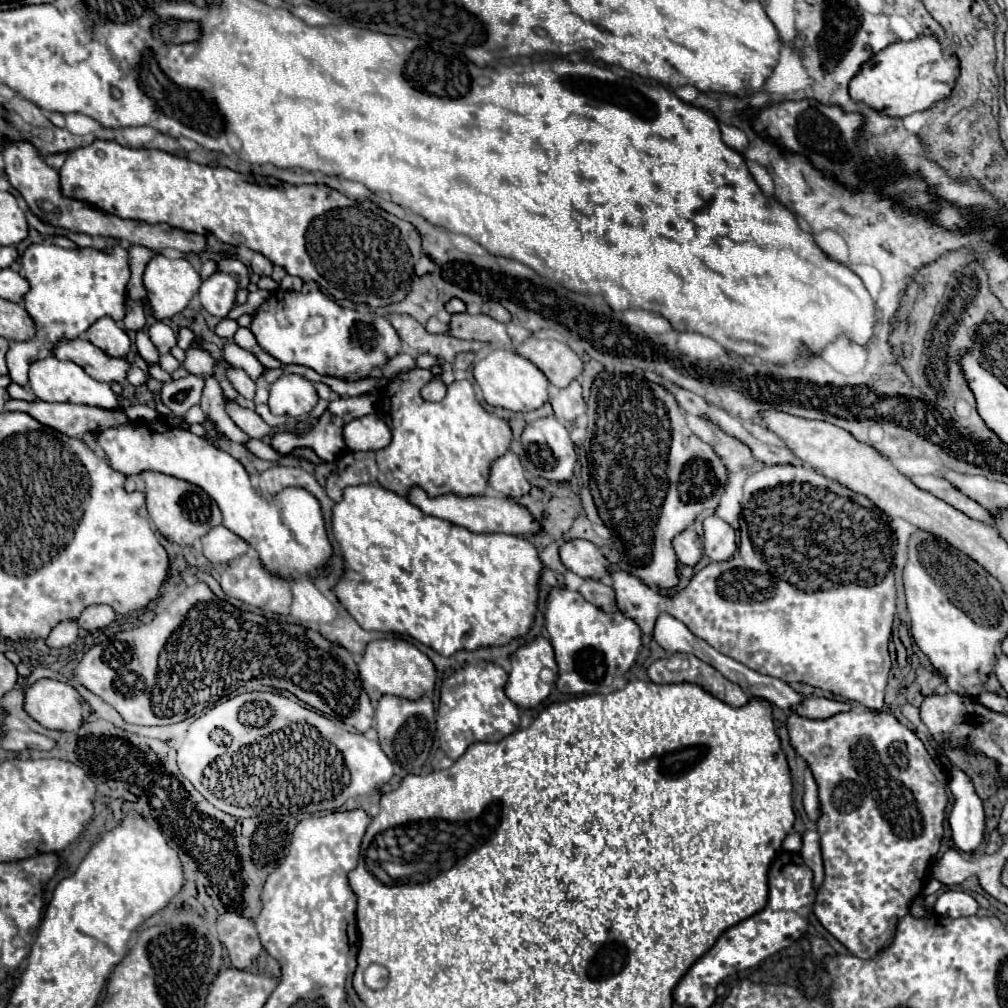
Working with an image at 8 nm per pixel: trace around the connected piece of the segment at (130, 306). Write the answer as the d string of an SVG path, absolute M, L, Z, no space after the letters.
M127 298L125 300L125 316L123 316L123 326L127 330L141 330L145 324L145 314L143 314L143 308L139 302Z

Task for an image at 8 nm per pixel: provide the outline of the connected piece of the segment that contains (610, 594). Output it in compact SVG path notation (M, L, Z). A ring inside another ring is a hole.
M585 580L585 584L579 588L579 592L581 592L581 596L587 602L591 602L593 606L597 606L603 612L607 612L607 614L619 612L617 600L615 600L615 590L605 586L603 582L599 582L599 580Z

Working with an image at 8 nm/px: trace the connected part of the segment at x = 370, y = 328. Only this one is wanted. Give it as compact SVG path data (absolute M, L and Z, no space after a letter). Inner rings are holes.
M287 290L271 292L253 314L249 328L259 346L279 362L309 366L319 374L345 380L367 378L401 352L401 340L387 318L375 312L341 308L319 290L307 294Z

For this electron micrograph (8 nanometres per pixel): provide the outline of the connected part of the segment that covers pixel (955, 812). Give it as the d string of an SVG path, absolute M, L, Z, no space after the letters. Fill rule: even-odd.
M959 768L951 770L949 788L955 796L953 810L949 814L953 844L959 852L973 852L983 842L983 830L985 830L983 804L975 794L969 776Z

